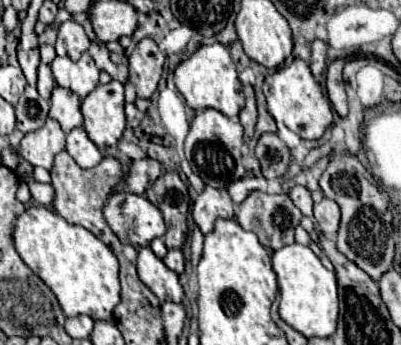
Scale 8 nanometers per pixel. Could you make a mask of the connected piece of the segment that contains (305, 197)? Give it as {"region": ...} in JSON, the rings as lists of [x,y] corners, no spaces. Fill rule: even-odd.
{"region":[[[293,187],[289,191],[291,201],[295,203],[295,207],[305,215],[305,217],[313,217],[313,201],[311,201],[311,193],[305,187]]]}

